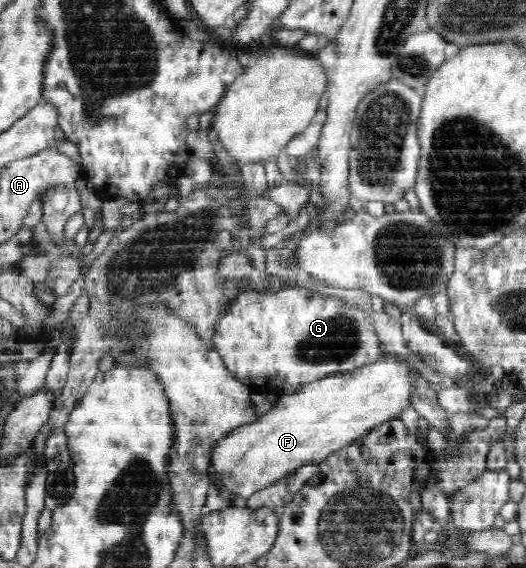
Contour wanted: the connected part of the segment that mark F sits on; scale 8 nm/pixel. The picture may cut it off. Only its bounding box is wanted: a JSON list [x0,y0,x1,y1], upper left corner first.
[212,354,414,499]

